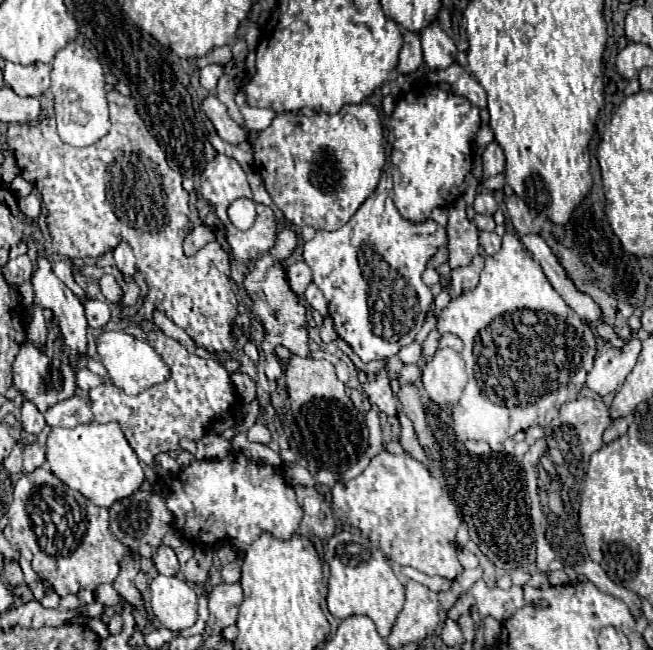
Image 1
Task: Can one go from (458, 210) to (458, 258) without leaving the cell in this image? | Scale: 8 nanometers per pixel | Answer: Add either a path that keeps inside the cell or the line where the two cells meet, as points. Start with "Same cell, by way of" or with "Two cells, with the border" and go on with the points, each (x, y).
Same cell, by way of (453, 234)

